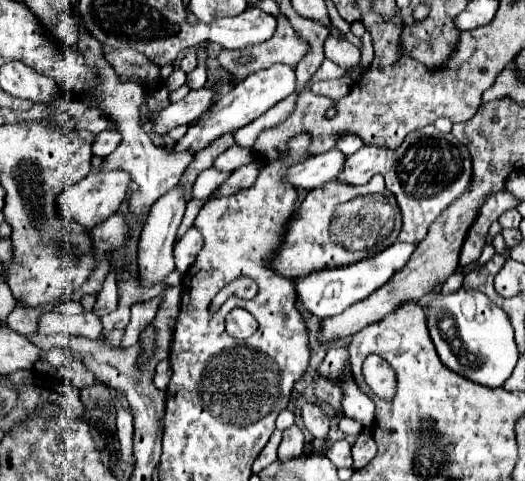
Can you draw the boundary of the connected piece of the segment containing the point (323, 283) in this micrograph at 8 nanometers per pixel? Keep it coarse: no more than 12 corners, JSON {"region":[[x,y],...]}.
{"region":[[417,244],[295,280],[319,318],[341,314],[403,270]]}

